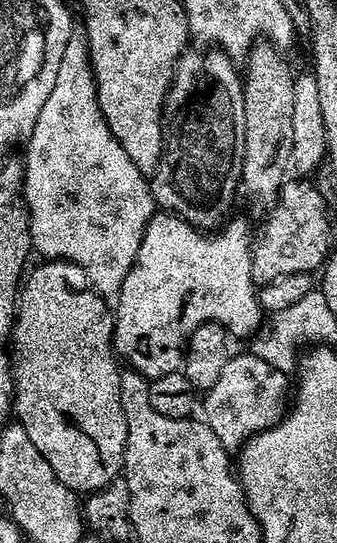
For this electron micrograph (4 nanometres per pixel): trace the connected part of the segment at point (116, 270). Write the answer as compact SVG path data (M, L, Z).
M73 32L70 43L66 45L66 51L62 51L62 63L58 63L58 76L50 96L46 103L42 103L42 111L38 111L38 123L34 123L34 131L31 137L27 138L28 154L22 157L24 167L24 201L28 204L28 222L30 223L30 235L32 236L33 250L44 259L63 259L76 266L81 274L88 276L87 284L95 289L105 299L115 298L120 292L122 283L138 255L138 247L142 247L142 239L146 231L146 223L157 212L158 206L152 200L152 187L149 178L134 163L130 163L130 155L122 151L118 139L110 131L106 119L100 110L100 104L96 98L96 77L92 73L92 63L88 59L88 39L83 32Z

